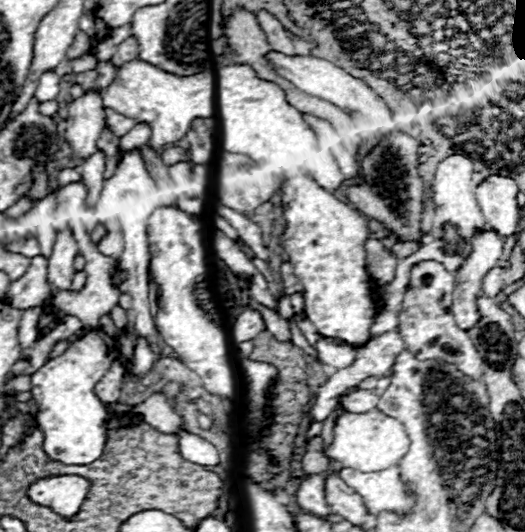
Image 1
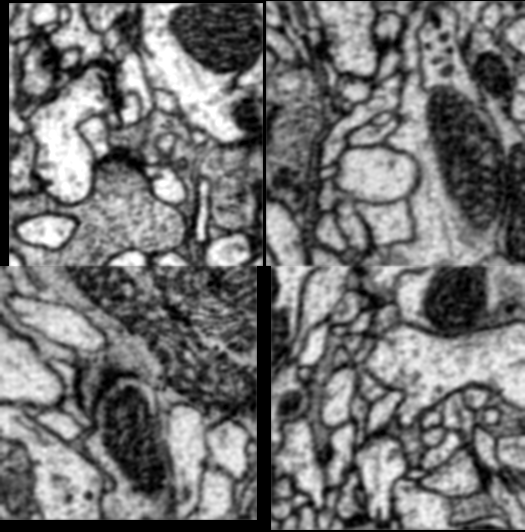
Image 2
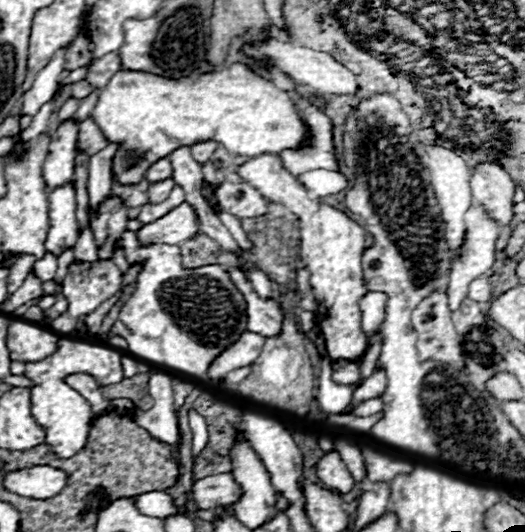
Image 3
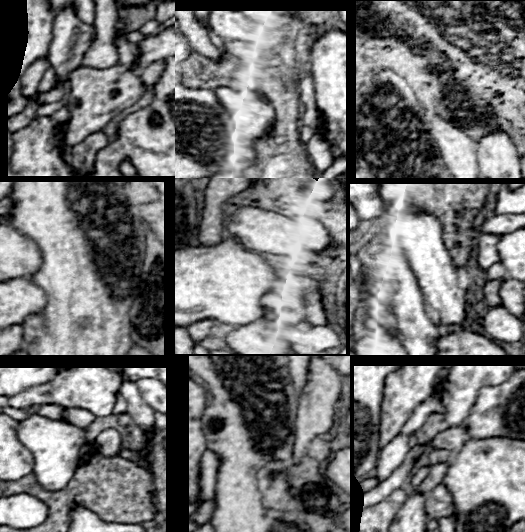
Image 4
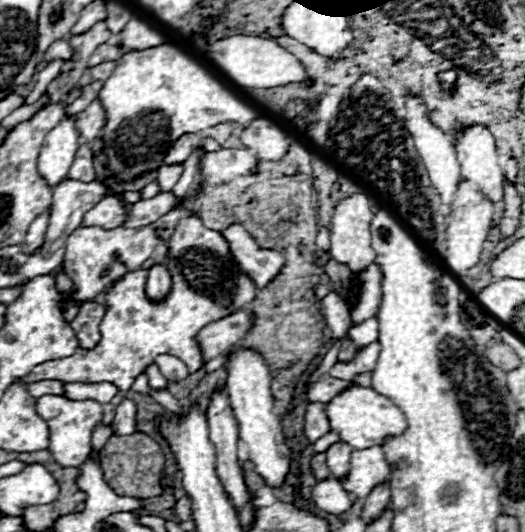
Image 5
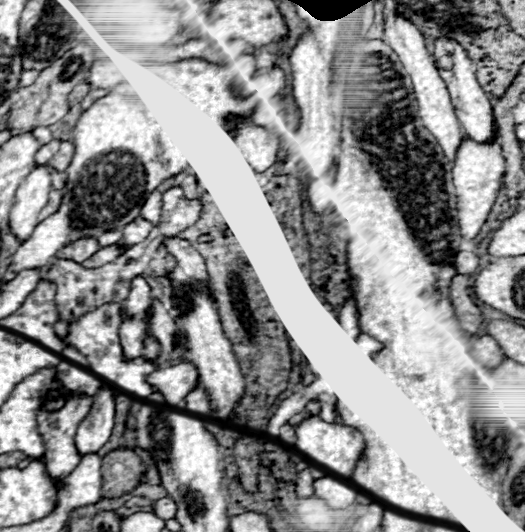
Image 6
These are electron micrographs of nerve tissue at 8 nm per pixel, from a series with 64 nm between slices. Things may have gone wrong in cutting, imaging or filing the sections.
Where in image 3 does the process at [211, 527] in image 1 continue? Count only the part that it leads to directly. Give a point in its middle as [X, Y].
[157, 503]

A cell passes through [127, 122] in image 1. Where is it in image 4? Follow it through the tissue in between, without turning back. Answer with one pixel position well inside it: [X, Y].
[439, 503]

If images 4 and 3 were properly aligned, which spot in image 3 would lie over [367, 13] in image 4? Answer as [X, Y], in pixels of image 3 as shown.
[359, 23]

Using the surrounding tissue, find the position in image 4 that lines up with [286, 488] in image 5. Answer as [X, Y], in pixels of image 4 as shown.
[458, 316]

